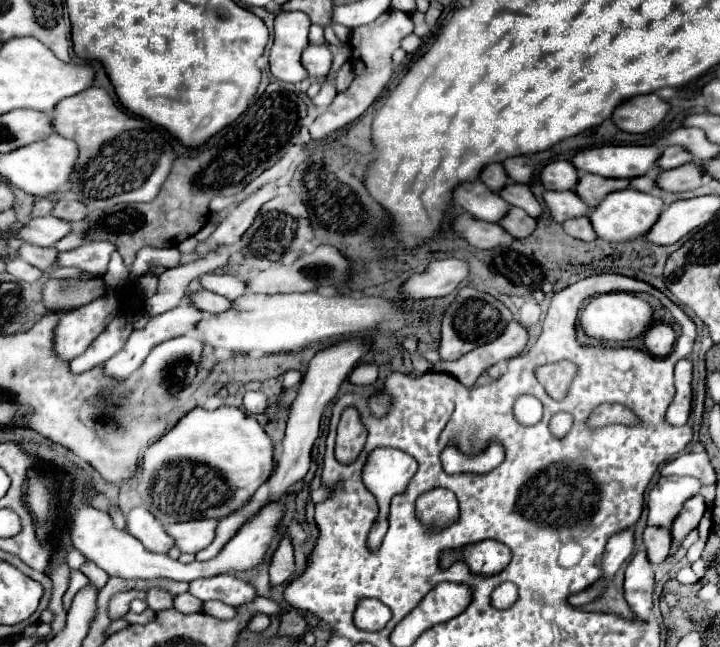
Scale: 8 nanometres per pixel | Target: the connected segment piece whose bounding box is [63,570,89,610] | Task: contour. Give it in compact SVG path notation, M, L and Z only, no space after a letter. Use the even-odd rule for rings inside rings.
M71 570L71 576L69 576L69 588L67 588L65 596L63 596L63 606L65 606L65 610L71 606L73 596L75 596L83 586L87 586L87 584L89 584L89 580L87 580L87 576L85 576L81 570Z

